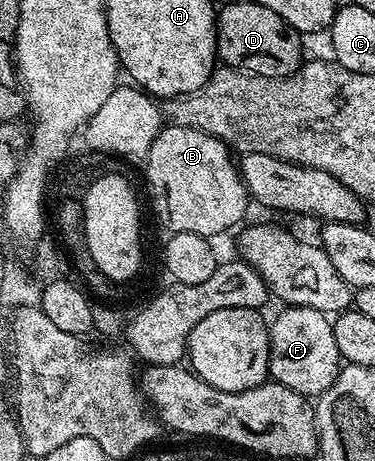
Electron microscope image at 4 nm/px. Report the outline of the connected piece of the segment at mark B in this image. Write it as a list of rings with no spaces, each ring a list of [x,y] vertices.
[[[162,126],[161,132],[151,141],[151,149],[143,156],[145,163],[145,183],[153,198],[153,211],[163,226],[170,232],[199,233],[206,237],[221,235],[229,231],[251,207],[249,191],[241,179],[238,164],[231,154],[231,148],[222,139],[190,127]]]

